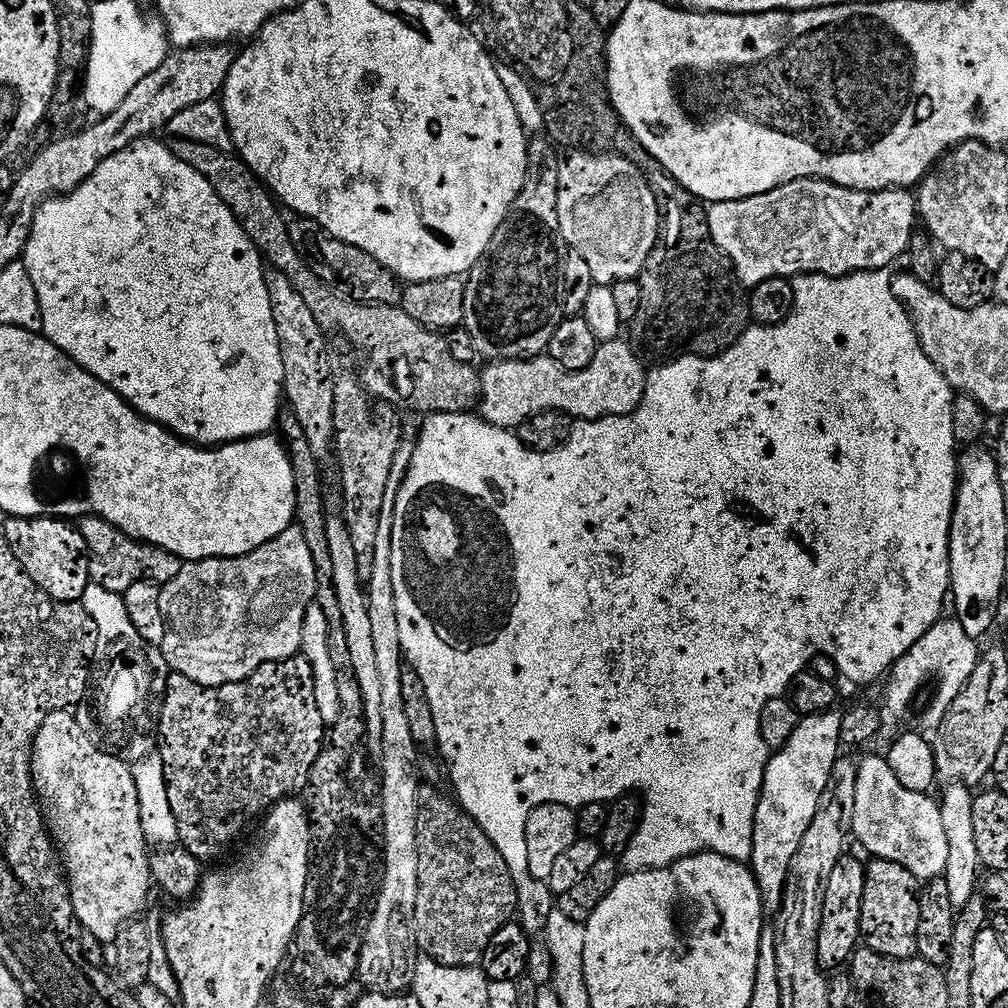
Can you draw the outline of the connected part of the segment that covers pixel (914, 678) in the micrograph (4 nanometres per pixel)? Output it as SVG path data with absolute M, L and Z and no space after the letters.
M942 618L898 661L887 677L888 708L896 716L904 716L919 698L920 692L932 691L932 712L943 717L962 694L980 664L982 648L978 640L966 632L960 619Z

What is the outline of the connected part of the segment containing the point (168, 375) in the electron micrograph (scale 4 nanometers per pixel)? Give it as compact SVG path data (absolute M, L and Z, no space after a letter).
M148 138L143 142L137 142L127 148L123 148L118 154L106 158L96 168L94 174L81 184L74 192L61 195L59 198L52 198L47 201L44 213L37 216L37 220L30 228L32 232L32 241L28 246L23 247L22 260L28 265L28 273L34 278L34 286L38 290L38 300L40 302L40 313L44 318L42 325L43 335L48 337L50 343L61 348L64 353L71 358L78 366L82 366L94 378L98 378L103 384L109 384L115 392L119 393L124 400L127 400L141 416L154 421L156 424L163 424L166 428L171 428L181 439L187 440L197 446L219 446L221 444L230 444L233 440L250 440L253 436L262 436L273 431L276 419L280 416L280 404L282 406L282 397L284 391L284 354L280 348L279 332L276 329L275 314L272 308L272 289L270 287L269 277L264 277L264 268L266 269L266 260L254 241L248 236L243 223L226 206L226 202L216 191L208 177L204 176L194 166L190 166L182 158L173 154L171 147L167 143L159 144L159 139Z

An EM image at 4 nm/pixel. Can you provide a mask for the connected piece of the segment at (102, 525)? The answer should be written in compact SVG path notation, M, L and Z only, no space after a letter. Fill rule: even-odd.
M86 516L79 521L78 527L82 538L86 538L88 551L95 563L104 567L102 585L108 591L125 593L138 582L146 582L154 576L154 584L161 586L178 578L182 567L179 556L170 554L153 544L146 544L142 540L135 540L133 536L127 536L122 529L116 527L109 520L103 520L100 516Z

